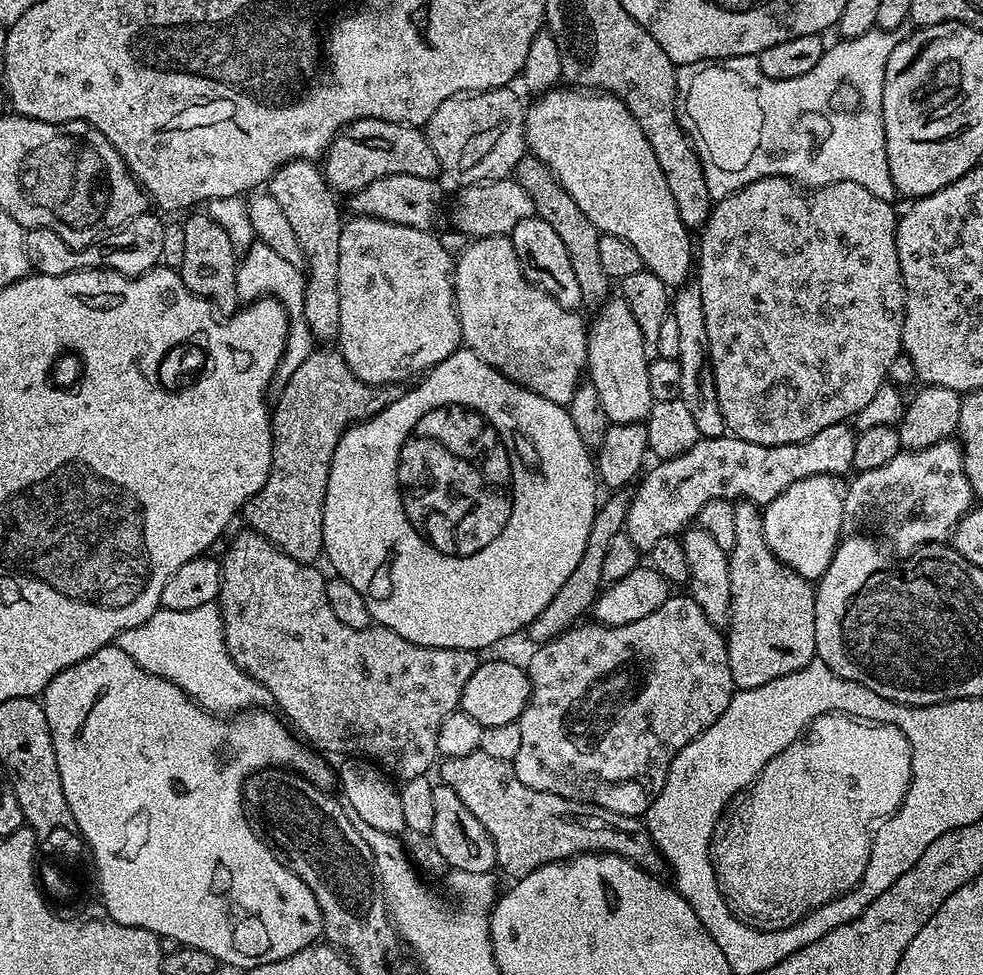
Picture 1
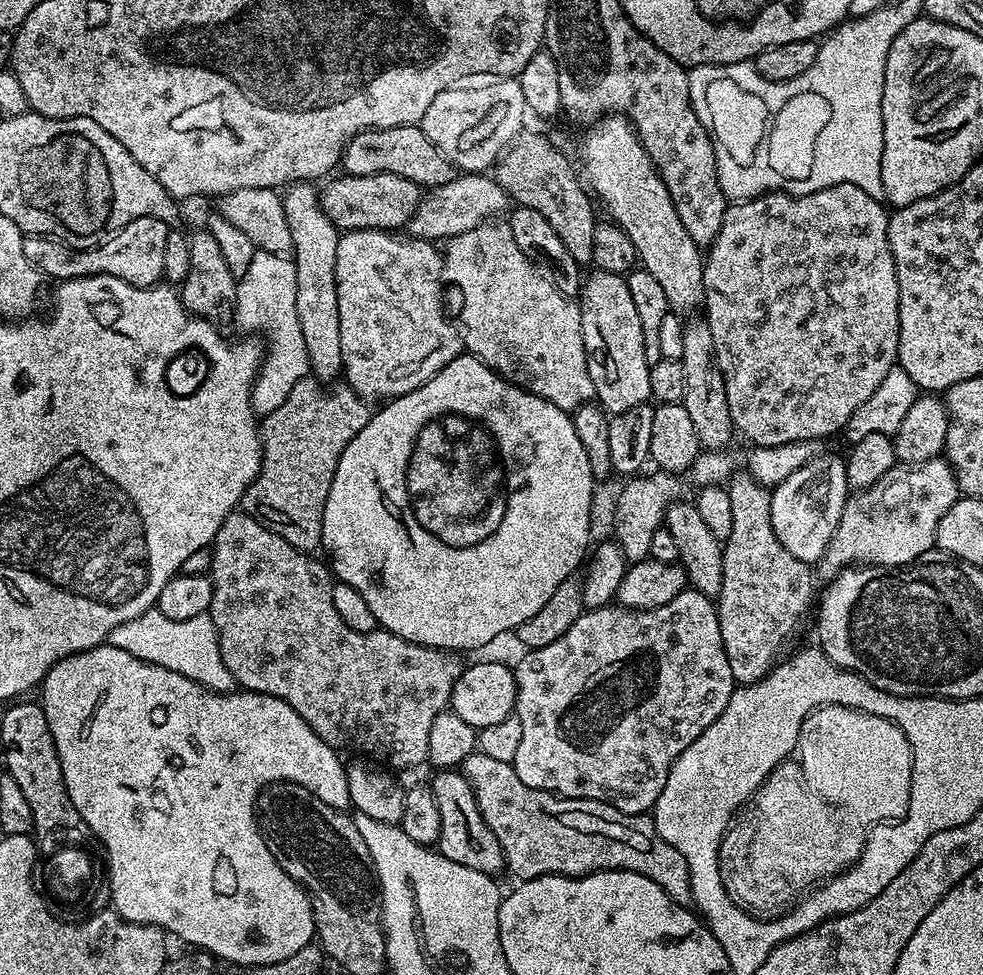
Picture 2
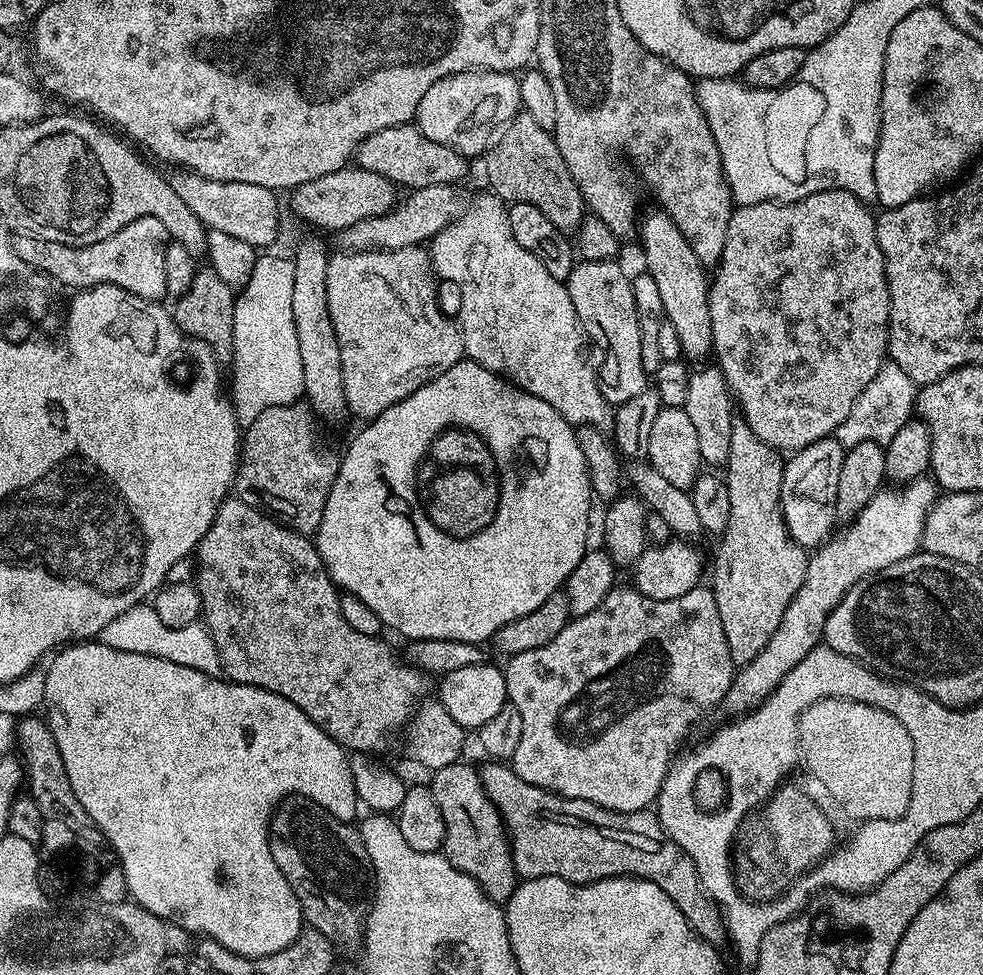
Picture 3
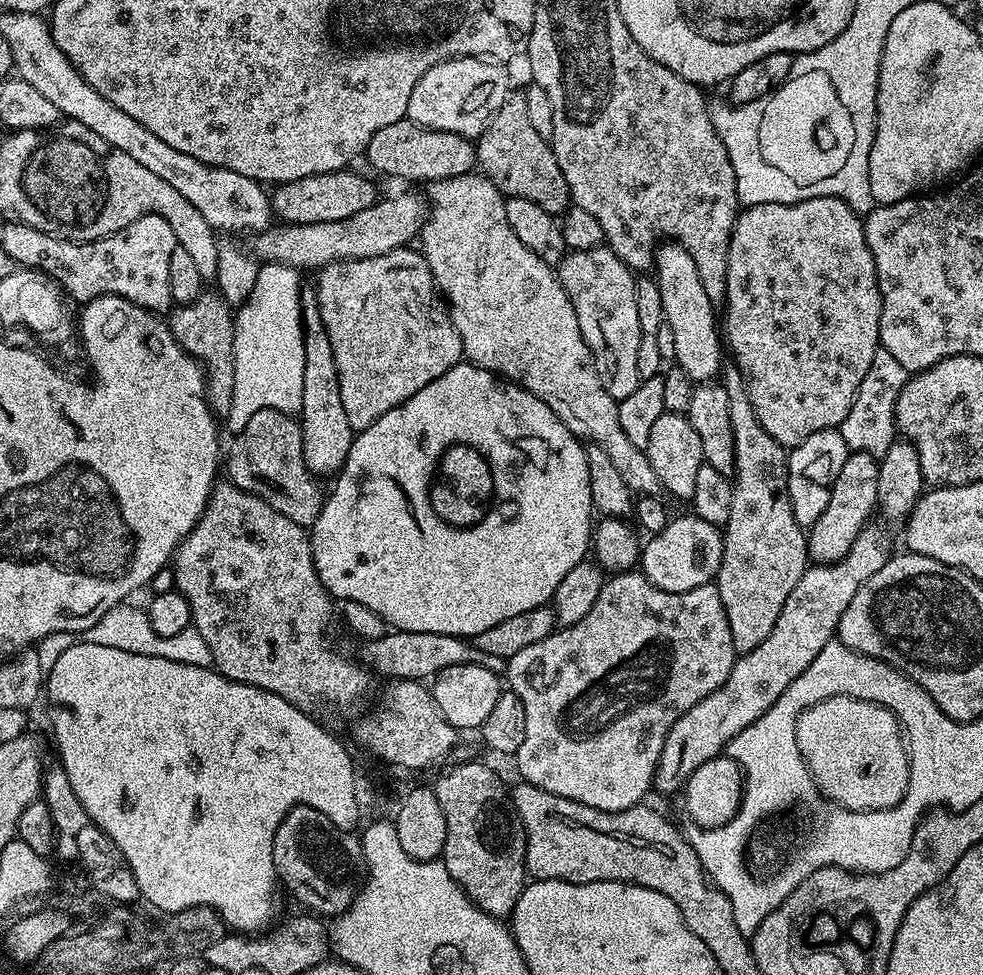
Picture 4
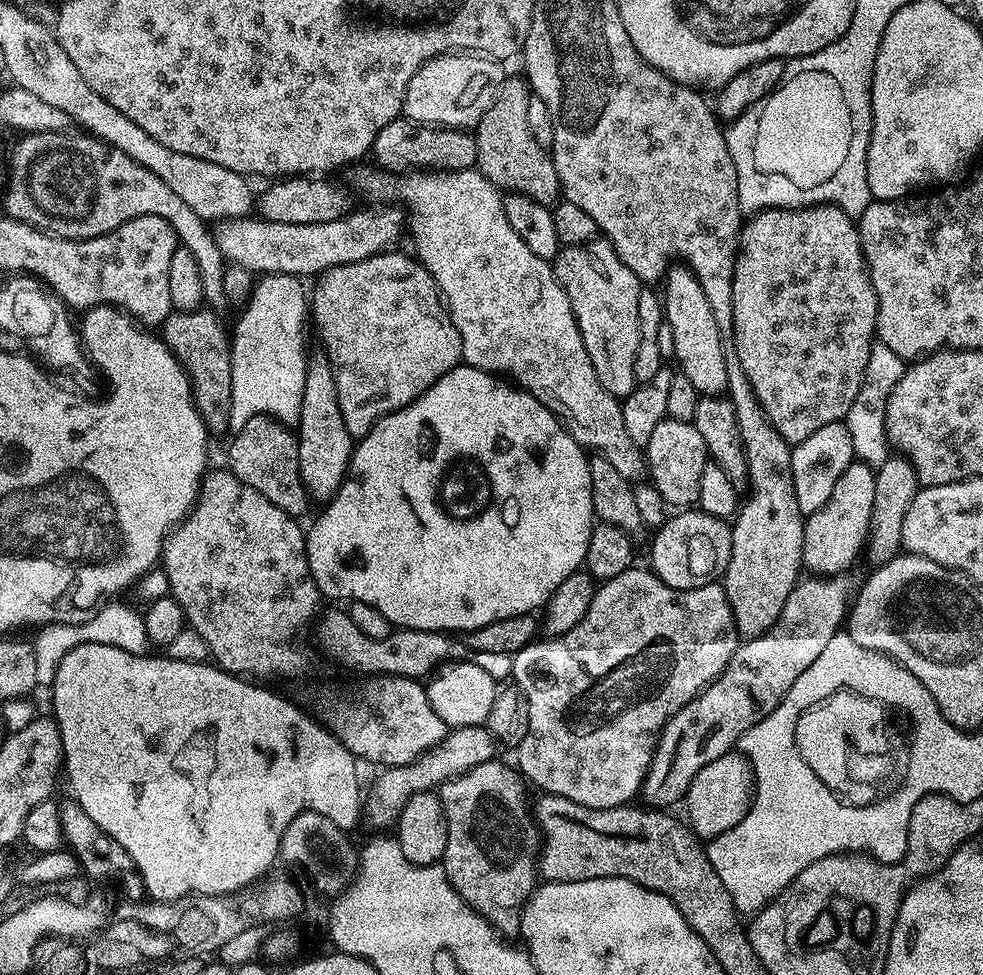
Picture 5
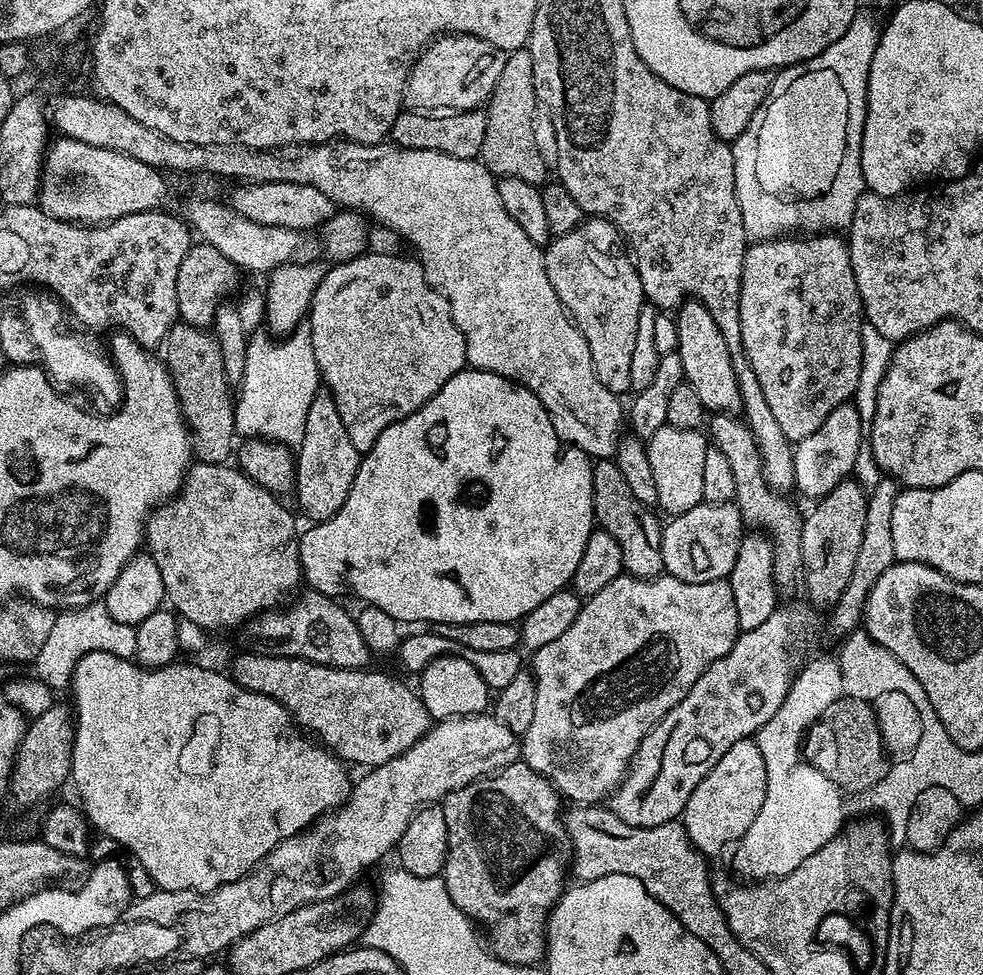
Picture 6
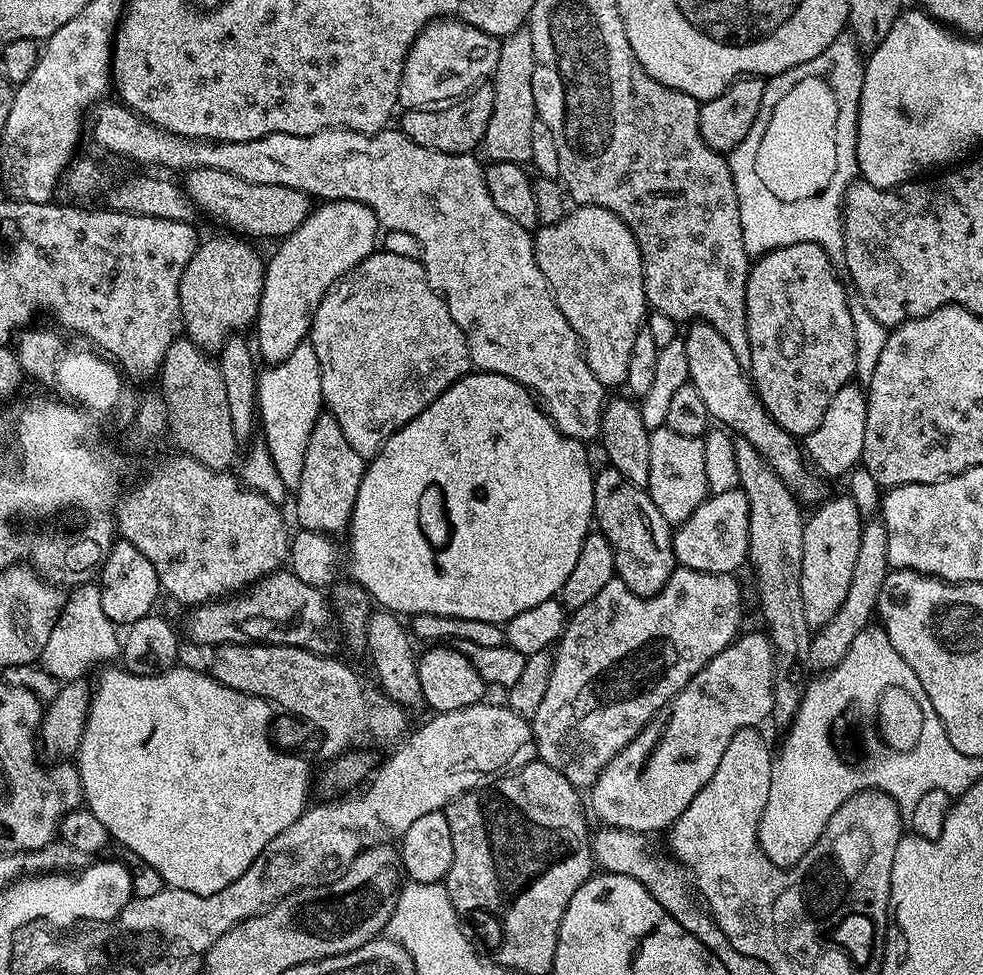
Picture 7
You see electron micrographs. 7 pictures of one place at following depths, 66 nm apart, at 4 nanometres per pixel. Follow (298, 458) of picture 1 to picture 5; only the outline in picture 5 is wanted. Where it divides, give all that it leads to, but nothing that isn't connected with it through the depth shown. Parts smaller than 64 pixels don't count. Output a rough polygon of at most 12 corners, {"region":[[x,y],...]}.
{"region":[[271,416],[238,429],[227,467],[300,518],[310,497],[297,433]]}

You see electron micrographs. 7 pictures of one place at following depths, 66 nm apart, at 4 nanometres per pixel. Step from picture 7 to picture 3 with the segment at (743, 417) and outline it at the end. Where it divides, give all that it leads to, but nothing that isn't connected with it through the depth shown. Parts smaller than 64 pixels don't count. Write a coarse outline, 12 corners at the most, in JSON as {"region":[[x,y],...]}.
{"region":[[662,210],[643,213],[643,267],[689,361],[712,352],[709,273]]}

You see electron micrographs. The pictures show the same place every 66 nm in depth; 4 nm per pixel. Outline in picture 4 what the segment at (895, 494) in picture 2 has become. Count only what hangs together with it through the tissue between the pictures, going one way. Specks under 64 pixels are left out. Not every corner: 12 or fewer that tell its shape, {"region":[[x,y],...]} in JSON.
{"region":[[866,526],[813,563],[771,634],[666,734],[654,788],[679,793],[778,702],[890,559]]}

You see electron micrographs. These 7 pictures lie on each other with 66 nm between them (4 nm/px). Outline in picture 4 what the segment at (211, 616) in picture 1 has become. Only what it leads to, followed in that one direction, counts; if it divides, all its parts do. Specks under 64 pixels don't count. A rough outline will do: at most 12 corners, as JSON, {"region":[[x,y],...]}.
{"region":[[125,602],[86,633],[87,643],[206,668],[210,646],[189,626],[154,634],[143,607]]}

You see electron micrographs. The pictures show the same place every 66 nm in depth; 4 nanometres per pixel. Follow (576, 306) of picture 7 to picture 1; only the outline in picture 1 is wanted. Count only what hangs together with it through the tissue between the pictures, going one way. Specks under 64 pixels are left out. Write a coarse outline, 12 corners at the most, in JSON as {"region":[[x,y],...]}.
{"region":[[624,297],[595,309],[587,375],[606,418],[639,424],[654,401]]}

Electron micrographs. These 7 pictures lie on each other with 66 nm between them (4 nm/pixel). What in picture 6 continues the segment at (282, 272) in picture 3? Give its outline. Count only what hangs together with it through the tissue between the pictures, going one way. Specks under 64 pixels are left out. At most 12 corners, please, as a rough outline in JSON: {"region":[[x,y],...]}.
{"region":[[253,335],[236,431],[299,450],[322,388],[312,338]]}

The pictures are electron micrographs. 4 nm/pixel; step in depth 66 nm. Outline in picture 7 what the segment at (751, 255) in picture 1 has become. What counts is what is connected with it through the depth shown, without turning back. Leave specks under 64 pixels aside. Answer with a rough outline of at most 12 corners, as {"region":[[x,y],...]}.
{"region":[[810,242],[748,269],[750,379],[816,429],[856,376],[850,292]]}

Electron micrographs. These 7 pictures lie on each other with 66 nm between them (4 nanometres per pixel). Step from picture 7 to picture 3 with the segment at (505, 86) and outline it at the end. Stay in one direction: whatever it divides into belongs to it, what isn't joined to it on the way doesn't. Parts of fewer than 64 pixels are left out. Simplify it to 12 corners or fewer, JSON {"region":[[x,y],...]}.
{"region":[[527,114],[487,153],[488,184],[565,234],[586,215],[555,135]]}

